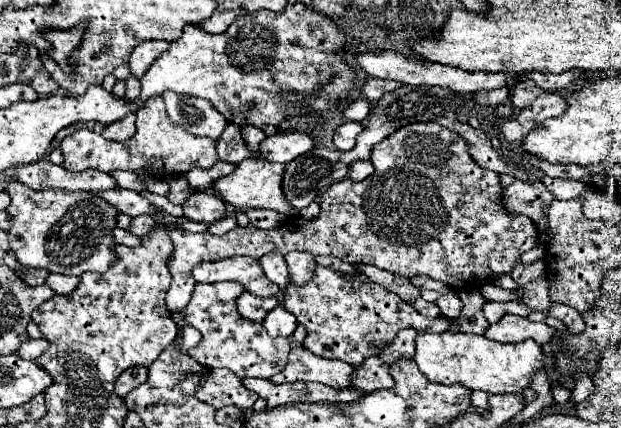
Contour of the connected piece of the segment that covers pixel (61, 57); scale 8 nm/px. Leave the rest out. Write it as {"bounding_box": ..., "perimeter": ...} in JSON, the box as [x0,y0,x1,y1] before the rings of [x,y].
{"bounding_box":[42,23,86,73],"perimeter":[[[78,23],[70,29],[48,29],[42,33],[42,37],[52,43],[52,47],[48,49],[50,53],[46,53],[50,59],[54,59],[60,69],[64,73],[72,73],[72,63],[70,63],[70,55],[74,53],[74,49],[78,49],[80,41],[82,41],[82,35],[86,31],[86,25],[84,23]]]}

